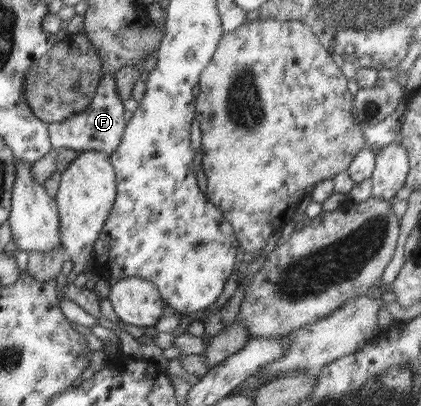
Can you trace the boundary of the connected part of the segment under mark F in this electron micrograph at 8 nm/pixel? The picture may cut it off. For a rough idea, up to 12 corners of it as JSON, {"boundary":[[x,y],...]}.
{"boundary":[[115,72],[90,106],[48,123],[54,148],[110,155],[121,144],[125,108]]}

